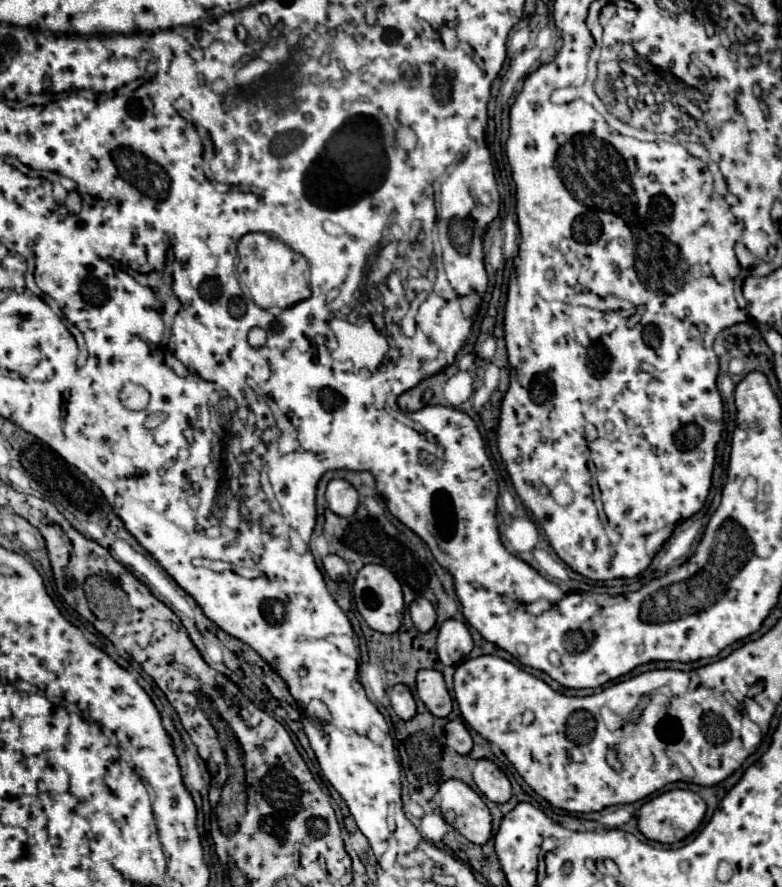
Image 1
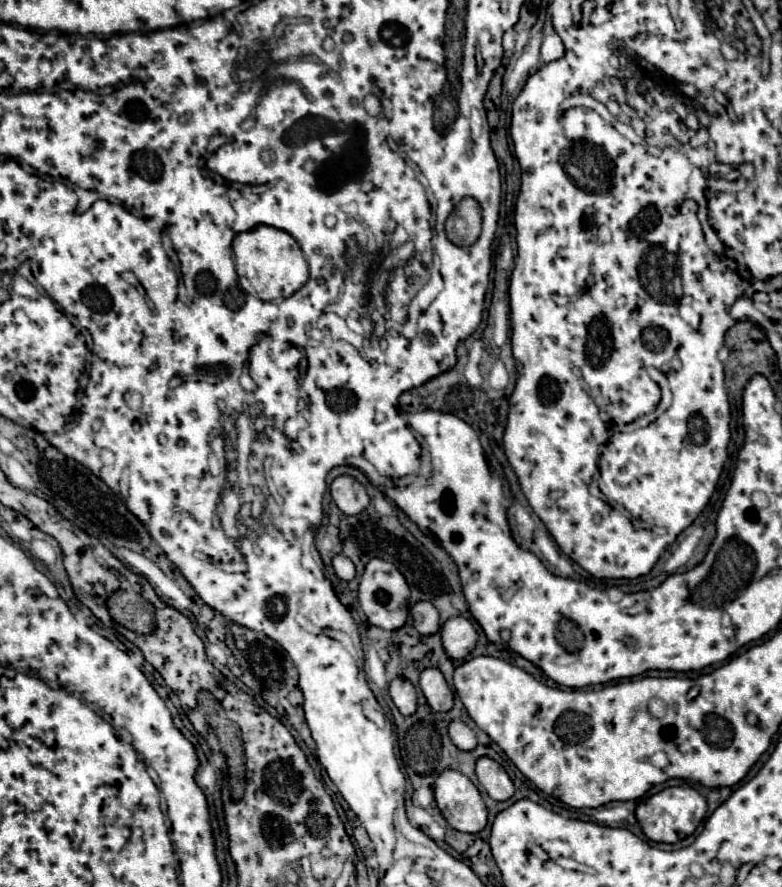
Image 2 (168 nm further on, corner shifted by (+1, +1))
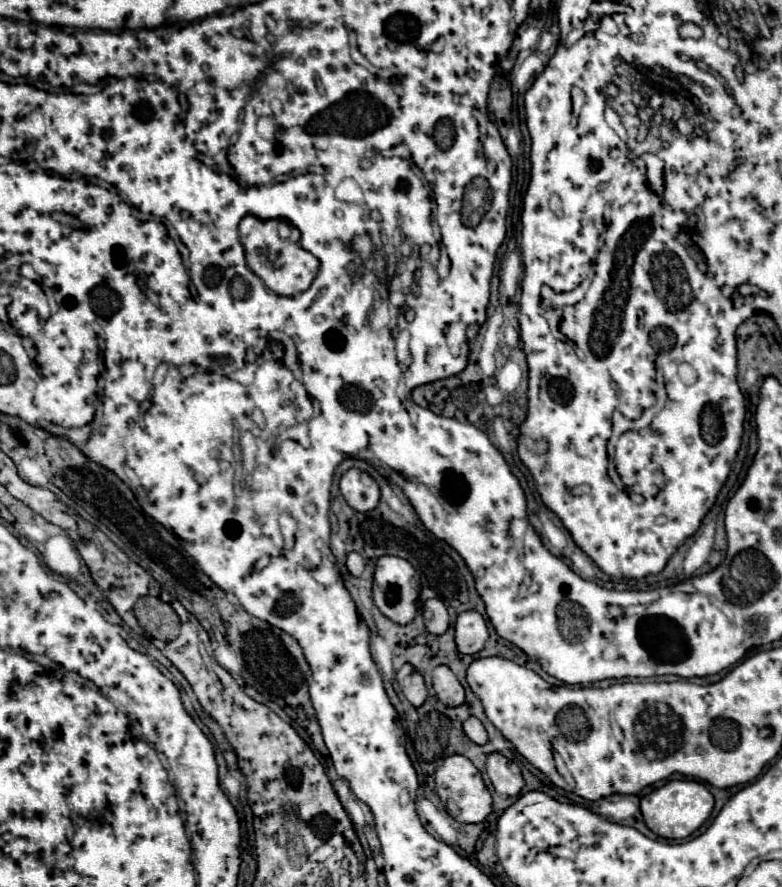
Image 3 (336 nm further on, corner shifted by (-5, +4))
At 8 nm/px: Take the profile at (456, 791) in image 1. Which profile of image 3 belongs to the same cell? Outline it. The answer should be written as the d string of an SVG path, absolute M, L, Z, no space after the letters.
M450 755L434 773L436 779L436 791L446 807L446 811L460 823L482 823L488 813L492 811L492 795L484 785L484 779L480 771L472 765L468 757L462 755Z

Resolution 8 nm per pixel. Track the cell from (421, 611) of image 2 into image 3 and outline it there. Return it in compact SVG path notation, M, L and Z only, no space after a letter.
M428 599L424 603L422 609L422 617L424 617L424 625L430 633L434 635L442 635L446 633L446 629L450 627L450 617L448 611L444 607L444 603L440 599Z

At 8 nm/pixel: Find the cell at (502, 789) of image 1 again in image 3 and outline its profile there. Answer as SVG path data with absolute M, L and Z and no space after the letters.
M492 753L486 761L486 773L500 795L518 795L524 787L520 767L500 753Z

